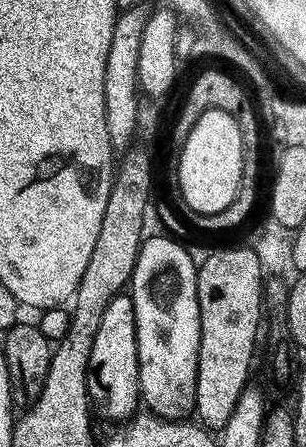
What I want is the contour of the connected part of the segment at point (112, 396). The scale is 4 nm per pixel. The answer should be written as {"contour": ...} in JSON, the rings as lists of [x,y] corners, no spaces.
{"contour":[[[122,293],[107,305],[103,322],[99,324],[99,333],[95,333],[95,345],[91,345],[91,361],[87,365],[87,389],[92,410],[96,414],[98,411],[105,419],[128,420],[139,407],[140,368],[137,360],[137,326],[133,312],[133,296]]]}

